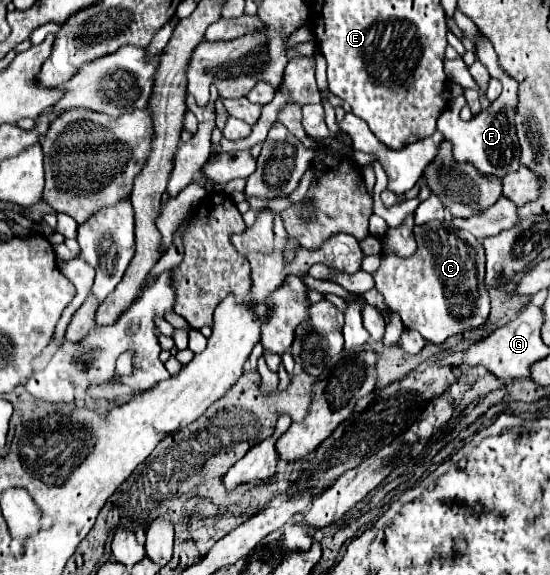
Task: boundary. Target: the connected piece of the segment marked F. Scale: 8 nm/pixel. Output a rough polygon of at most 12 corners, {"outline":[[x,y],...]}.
{"outline":[[487,39],[477,57],[503,83],[471,121],[451,101],[437,131],[455,159],[483,175],[519,169],[515,129],[519,85],[499,67]]}

